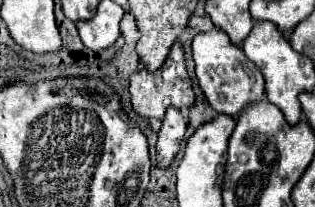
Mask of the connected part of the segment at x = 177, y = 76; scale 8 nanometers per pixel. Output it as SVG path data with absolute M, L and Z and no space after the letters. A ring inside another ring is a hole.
M174 42L168 58L158 72L148 72L146 68L134 72L130 76L130 94L132 94L132 106L134 112L142 118L158 118L162 120L166 110L170 106L184 110L194 106L194 90L192 90L192 80L186 72L186 62L184 62L184 50L180 42Z

